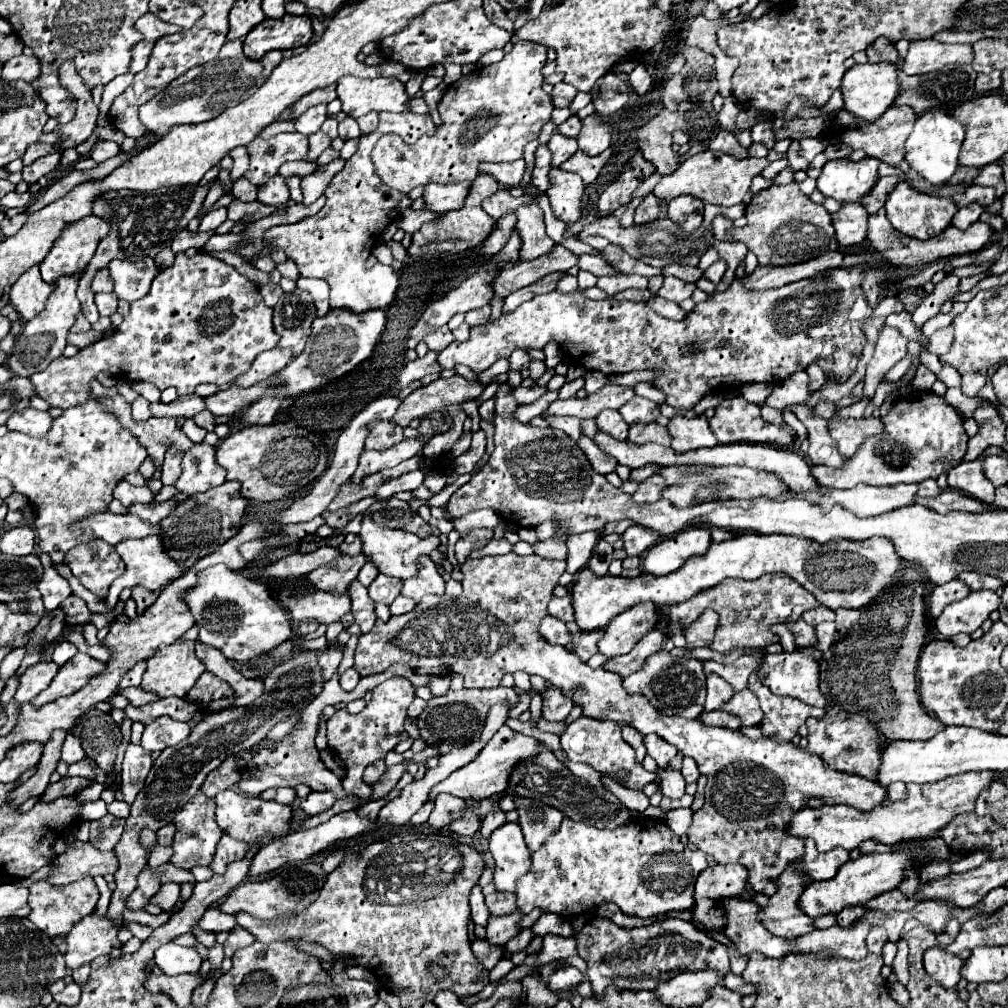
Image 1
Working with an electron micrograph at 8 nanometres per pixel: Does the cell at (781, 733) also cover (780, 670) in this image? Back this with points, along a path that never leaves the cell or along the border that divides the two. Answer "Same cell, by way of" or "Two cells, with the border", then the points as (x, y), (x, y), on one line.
Two cells, with the border (756, 672), (758, 676), (762, 677), (762, 684), (769, 687), (775, 695), (792, 697), (807, 705), (827, 708)

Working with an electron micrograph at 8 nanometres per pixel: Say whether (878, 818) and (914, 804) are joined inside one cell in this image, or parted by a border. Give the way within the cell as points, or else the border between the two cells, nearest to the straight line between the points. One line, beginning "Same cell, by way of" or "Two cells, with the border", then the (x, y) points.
Same cell, by way of (897, 814)

